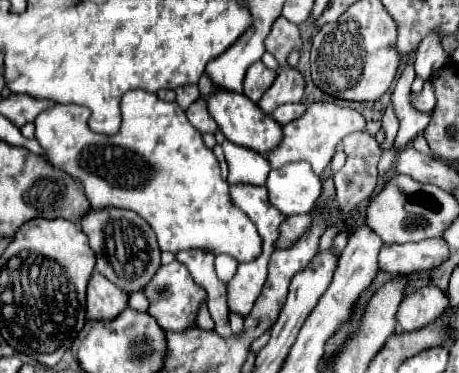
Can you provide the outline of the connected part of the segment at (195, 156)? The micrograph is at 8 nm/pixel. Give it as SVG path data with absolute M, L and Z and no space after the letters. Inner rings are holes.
M130 90L124 98L124 118L118 134L96 134L88 126L90 110L76 104L56 104L44 110L36 120L36 140L44 148L46 160L80 180L90 206L96 208L124 208L142 216L156 232L160 250L180 252L190 248L206 248L215 256L230 254L238 262L250 262L258 258L262 240L250 224L248 216L230 204L228 182L220 174L220 162L210 148L204 146L202 134L186 120L184 110L176 102L164 102L156 94L146 90Z

